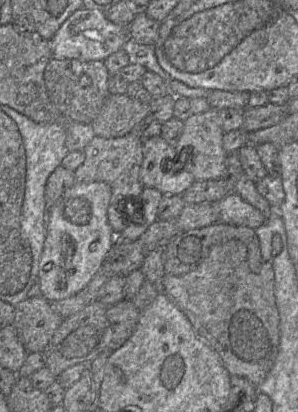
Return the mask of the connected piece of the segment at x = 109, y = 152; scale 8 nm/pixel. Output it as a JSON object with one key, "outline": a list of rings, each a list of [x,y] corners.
{"outline":[[[133,132],[122,137],[104,138],[94,136],[85,146],[83,163],[74,171],[76,182],[102,181],[110,185],[112,196],[107,210],[108,221],[116,237],[127,224],[125,209],[131,197],[140,197],[144,185],[140,180],[140,168],[143,161],[143,140]]]}

